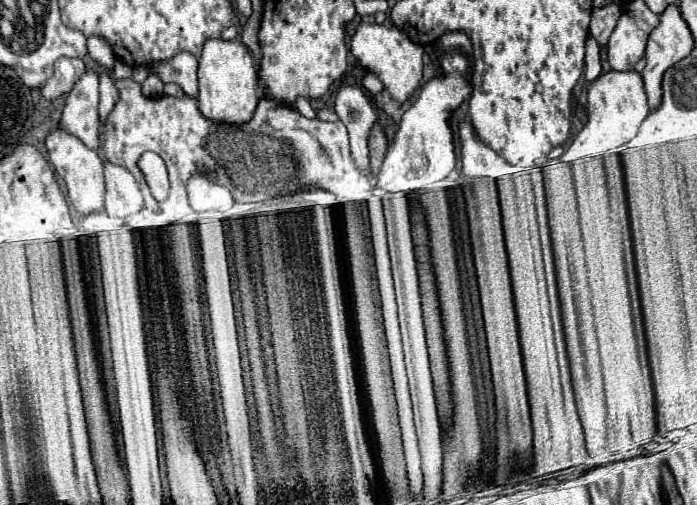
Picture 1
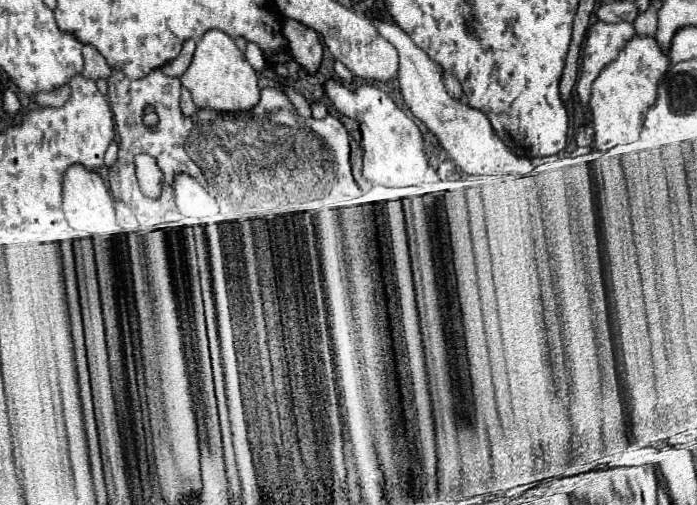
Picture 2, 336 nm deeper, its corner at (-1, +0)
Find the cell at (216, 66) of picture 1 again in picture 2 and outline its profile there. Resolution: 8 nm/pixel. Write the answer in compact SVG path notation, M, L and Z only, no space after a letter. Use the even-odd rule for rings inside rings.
M209 30L195 48L193 60L187 72L181 76L197 108L211 108L217 112L241 112L251 110L259 102L258 74L245 60L245 54L237 44L221 30Z

